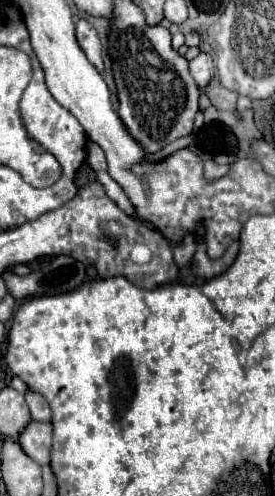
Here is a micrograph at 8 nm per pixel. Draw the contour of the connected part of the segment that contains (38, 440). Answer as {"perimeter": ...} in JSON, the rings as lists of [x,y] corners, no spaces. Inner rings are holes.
{"perimeter":[[[31,421],[23,433],[19,433],[17,441],[21,449],[39,465],[49,465],[49,451],[51,451],[51,425],[41,421]]]}

